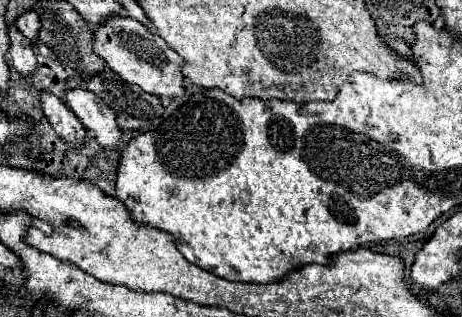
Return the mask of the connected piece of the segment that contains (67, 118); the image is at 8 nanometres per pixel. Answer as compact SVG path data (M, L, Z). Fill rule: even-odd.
M42 93L40 103L42 103L42 111L44 111L46 119L50 121L54 131L64 141L68 141L72 147L84 141L84 137L86 137L84 125L80 125L80 119L66 107L64 101L60 101L58 97L52 97L50 93Z

